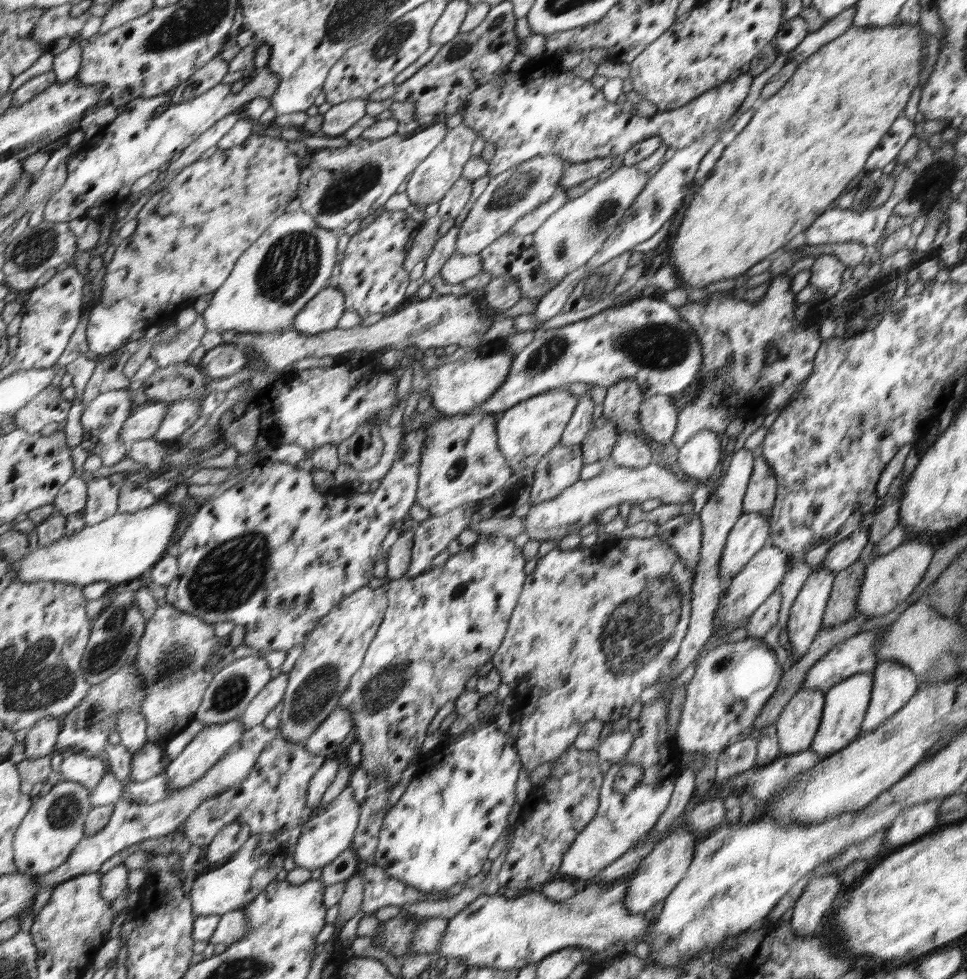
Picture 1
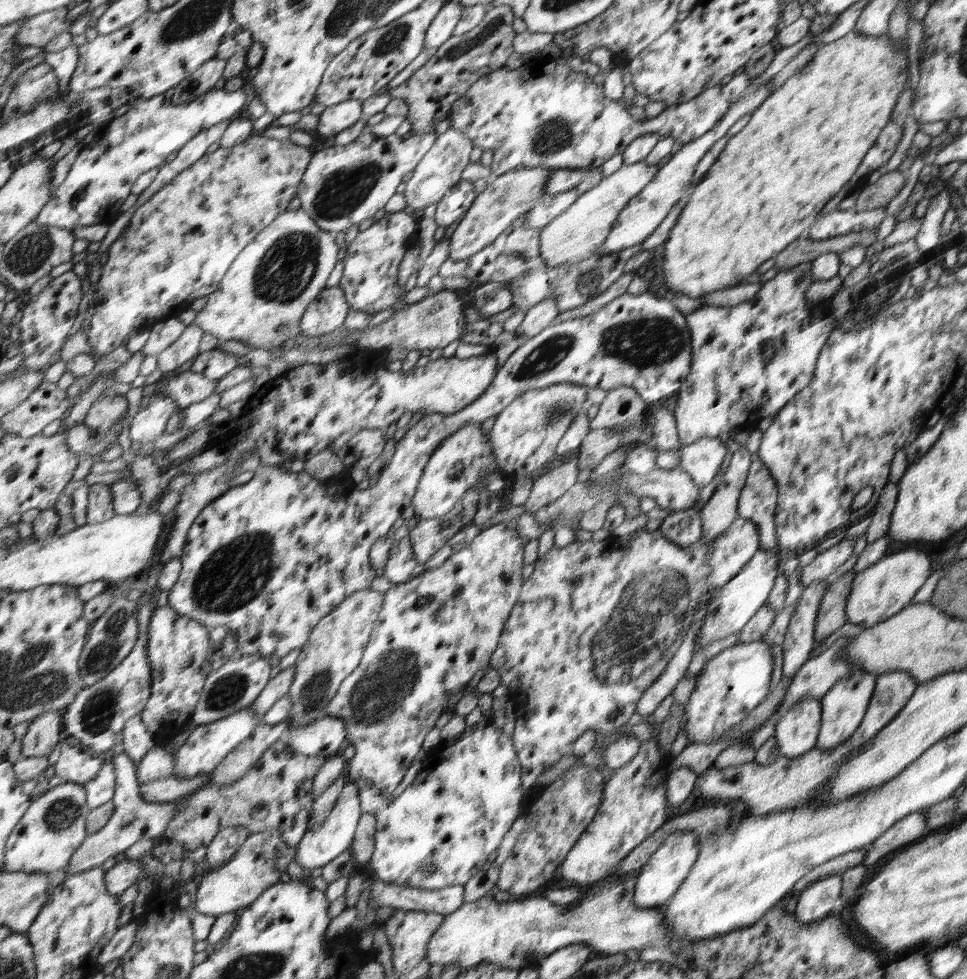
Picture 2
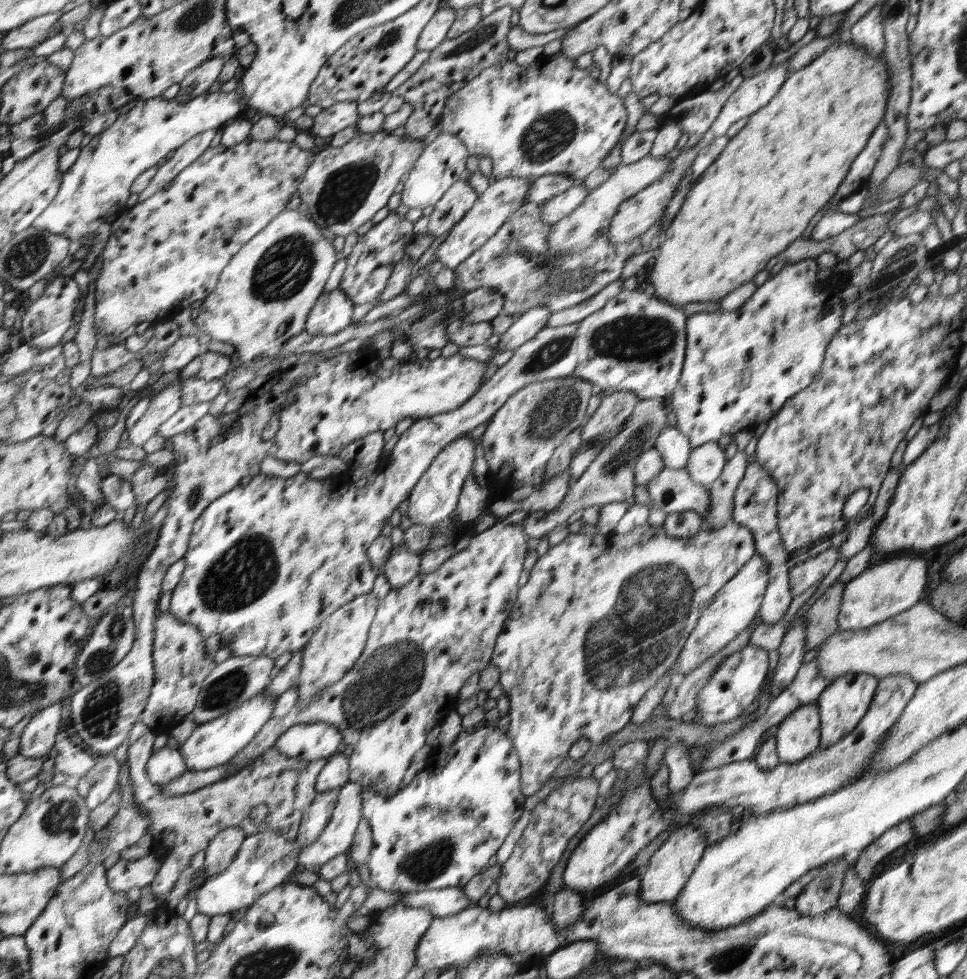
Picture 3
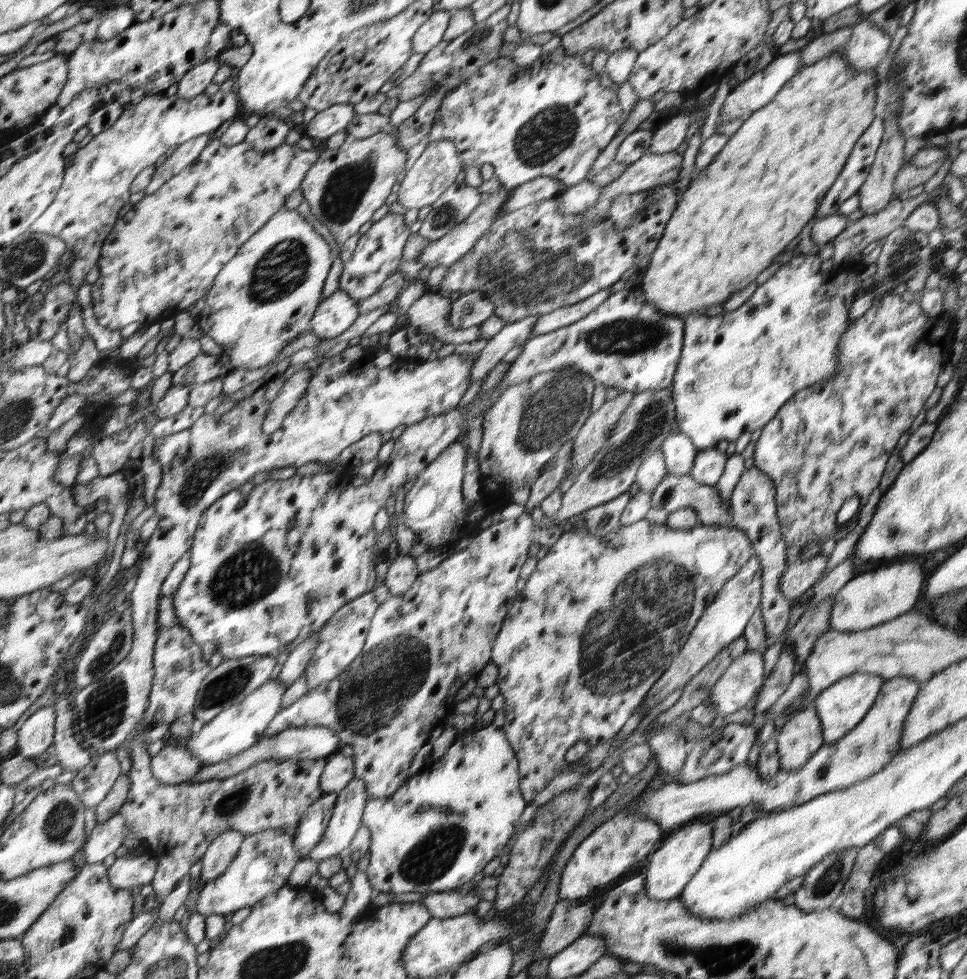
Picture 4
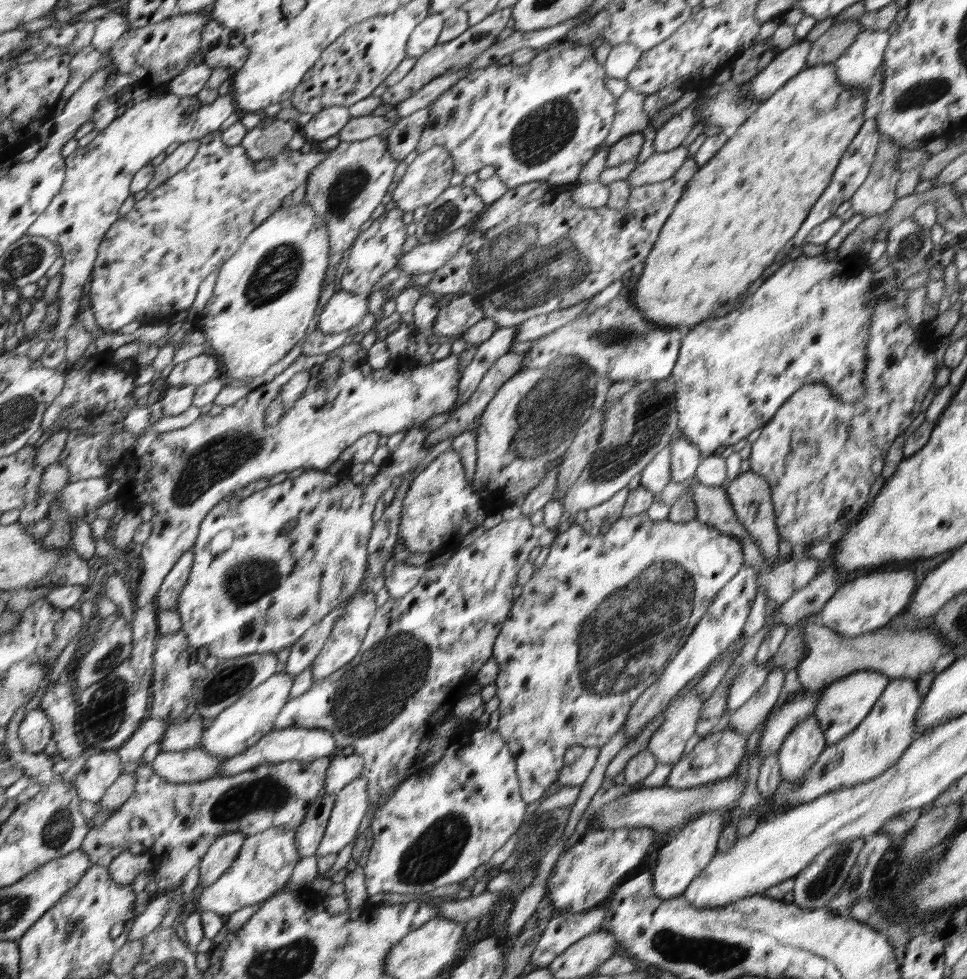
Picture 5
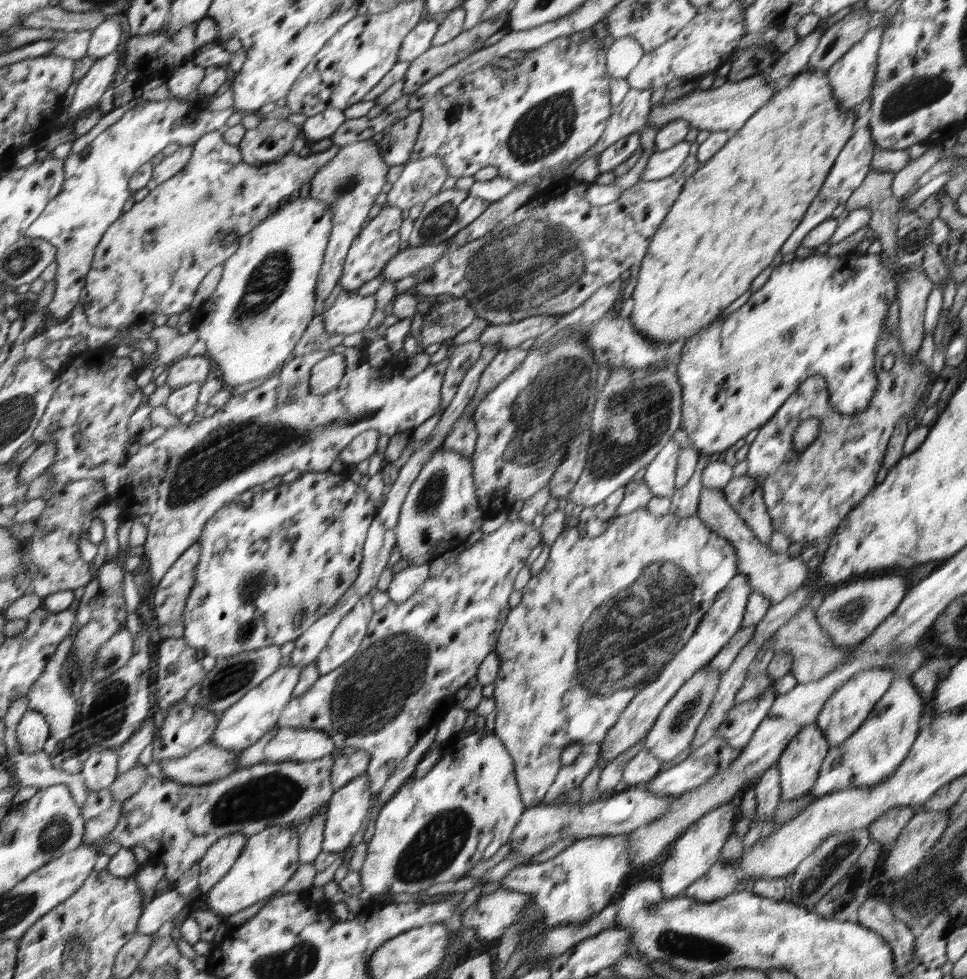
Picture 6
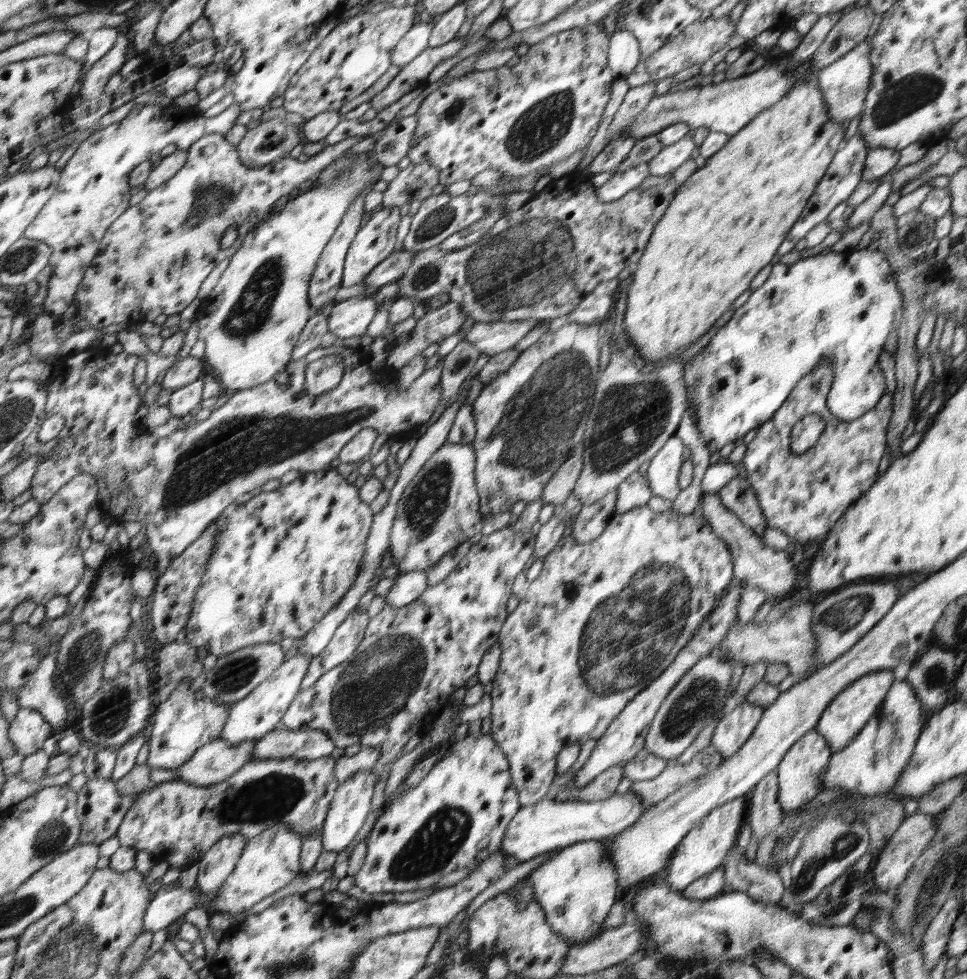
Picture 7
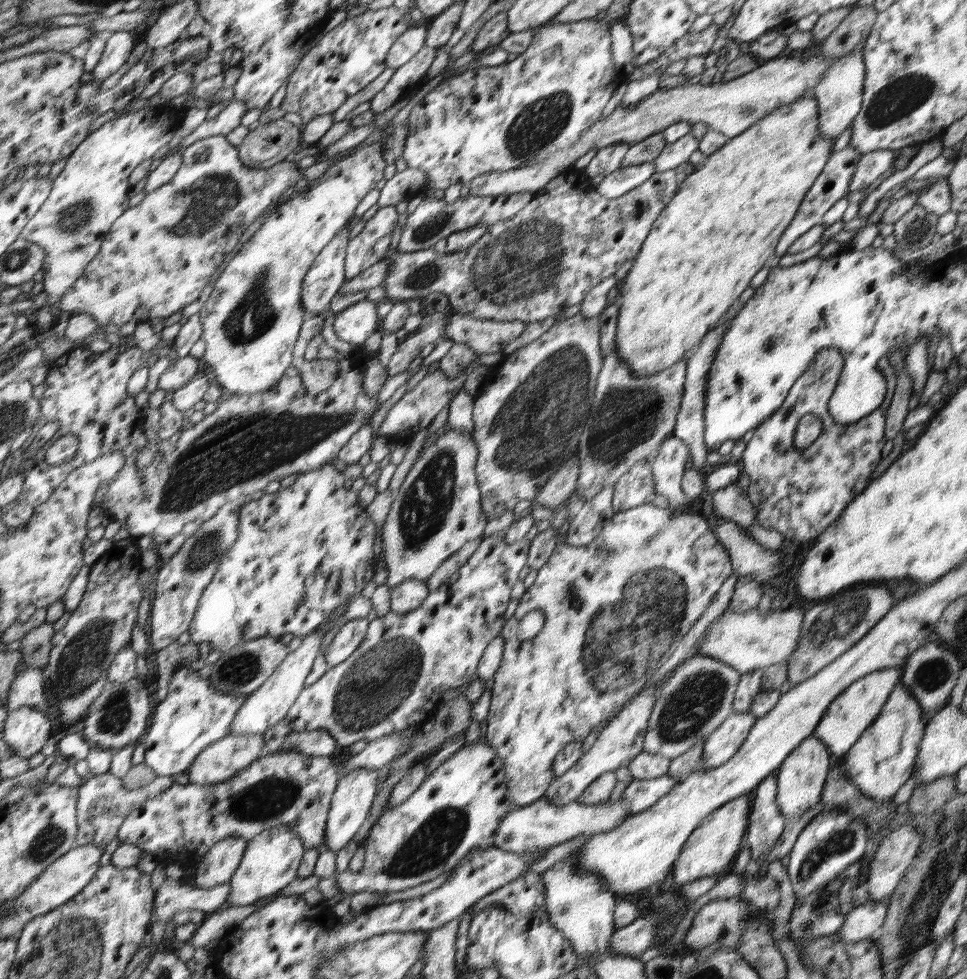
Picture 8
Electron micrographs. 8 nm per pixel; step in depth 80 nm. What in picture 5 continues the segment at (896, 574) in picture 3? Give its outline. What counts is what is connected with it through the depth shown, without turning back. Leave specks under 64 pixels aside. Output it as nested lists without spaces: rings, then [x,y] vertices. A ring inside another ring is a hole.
[[[908,569],[875,572],[853,579],[836,589],[830,600],[819,610],[820,623],[842,637],[878,631],[909,605],[916,587],[915,572]]]

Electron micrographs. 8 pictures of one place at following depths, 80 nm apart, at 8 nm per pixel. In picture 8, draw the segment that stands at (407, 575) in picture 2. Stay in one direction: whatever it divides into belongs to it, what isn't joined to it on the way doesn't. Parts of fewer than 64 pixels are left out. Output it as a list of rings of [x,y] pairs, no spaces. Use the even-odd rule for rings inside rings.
[[[410,578],[391,589],[391,607],[392,612],[398,614],[409,614],[417,610],[425,599],[429,596],[426,581]]]

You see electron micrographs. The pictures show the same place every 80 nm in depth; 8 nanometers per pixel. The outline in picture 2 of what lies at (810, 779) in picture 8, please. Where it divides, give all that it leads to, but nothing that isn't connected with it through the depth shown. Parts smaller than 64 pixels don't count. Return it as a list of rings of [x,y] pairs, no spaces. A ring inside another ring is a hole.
[[[808,698],[792,707],[776,723],[773,737],[779,756],[794,758],[816,748],[821,728],[821,708],[820,699]]]

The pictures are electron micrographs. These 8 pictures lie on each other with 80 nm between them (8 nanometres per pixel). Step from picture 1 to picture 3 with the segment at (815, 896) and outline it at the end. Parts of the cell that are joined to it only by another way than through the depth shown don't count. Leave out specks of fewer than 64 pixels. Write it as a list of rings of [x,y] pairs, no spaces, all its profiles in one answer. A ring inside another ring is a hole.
[[[842,855],[820,866],[819,873],[795,896],[796,912],[802,916],[818,916],[836,908],[846,873],[854,865]]]

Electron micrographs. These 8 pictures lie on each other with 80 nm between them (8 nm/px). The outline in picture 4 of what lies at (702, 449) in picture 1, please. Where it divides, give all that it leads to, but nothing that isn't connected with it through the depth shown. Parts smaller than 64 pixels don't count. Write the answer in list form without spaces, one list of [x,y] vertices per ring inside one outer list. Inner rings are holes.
[[[715,448],[698,451],[690,476],[700,484],[713,485],[718,482],[725,469],[728,455]]]

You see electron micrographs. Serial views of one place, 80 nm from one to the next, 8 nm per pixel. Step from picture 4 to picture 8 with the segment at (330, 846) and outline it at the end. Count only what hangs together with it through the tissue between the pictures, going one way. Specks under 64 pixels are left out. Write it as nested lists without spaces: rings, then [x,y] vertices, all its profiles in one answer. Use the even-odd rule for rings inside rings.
[[[368,768],[354,770],[337,780],[337,789],[331,798],[331,807],[326,823],[325,846],[327,849],[330,851],[340,850],[358,832],[368,816],[370,806],[372,806],[372,800],[376,794],[376,782],[378,782],[376,770]]]

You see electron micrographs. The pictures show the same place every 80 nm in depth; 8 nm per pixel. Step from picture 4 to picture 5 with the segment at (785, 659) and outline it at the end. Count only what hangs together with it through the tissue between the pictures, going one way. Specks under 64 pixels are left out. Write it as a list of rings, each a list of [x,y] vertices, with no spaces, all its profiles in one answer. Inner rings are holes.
[[[774,668],[770,672],[770,677],[765,681],[764,686],[744,707],[737,711],[729,712],[730,719],[727,726],[731,726],[738,734],[746,734],[749,737],[756,726],[764,723],[767,716],[772,711],[784,684],[786,669]]]

